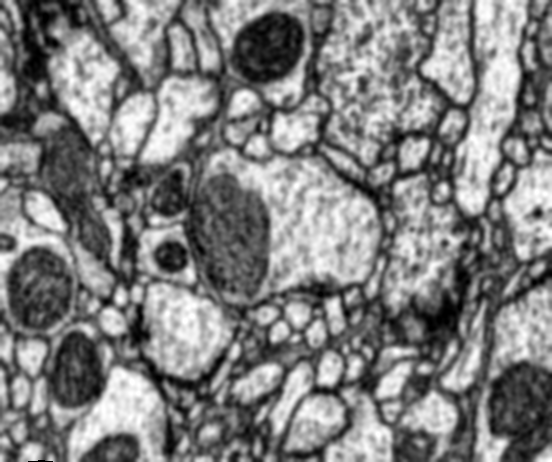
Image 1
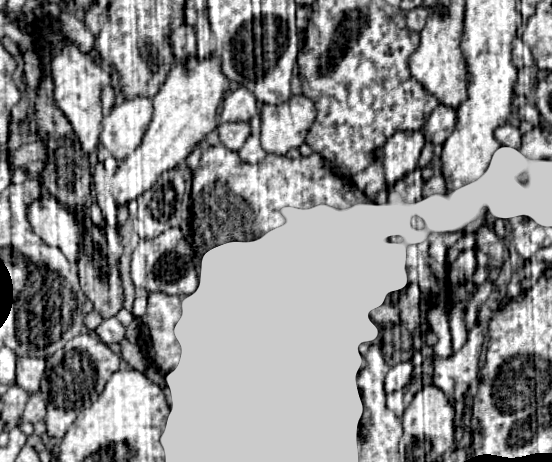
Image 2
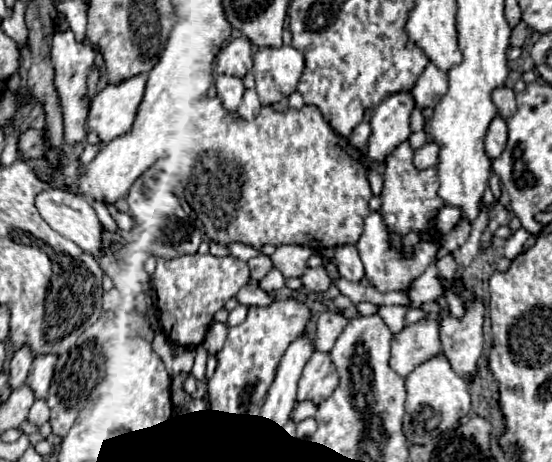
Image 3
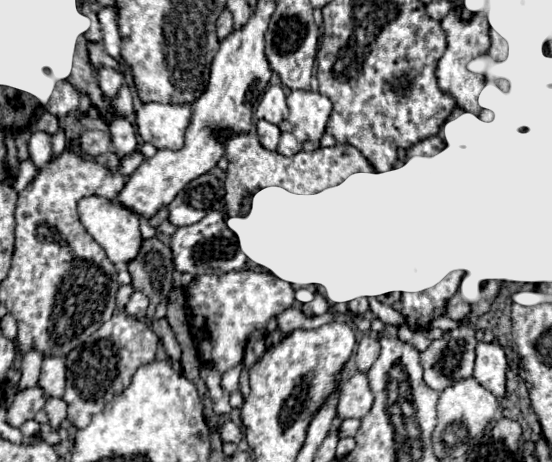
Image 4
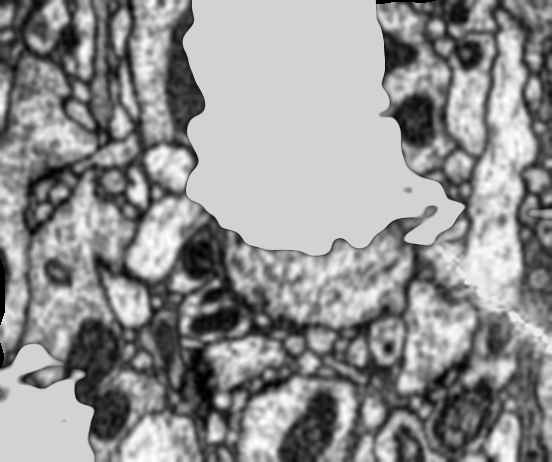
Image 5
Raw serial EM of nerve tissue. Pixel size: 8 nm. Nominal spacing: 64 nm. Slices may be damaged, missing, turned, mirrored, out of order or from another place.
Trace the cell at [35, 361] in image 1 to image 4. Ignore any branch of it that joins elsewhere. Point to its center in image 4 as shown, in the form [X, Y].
[53, 370]

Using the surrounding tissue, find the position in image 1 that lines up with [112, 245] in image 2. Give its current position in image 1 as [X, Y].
[112, 236]

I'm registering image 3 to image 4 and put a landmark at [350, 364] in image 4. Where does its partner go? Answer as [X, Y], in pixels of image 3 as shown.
[309, 341]

